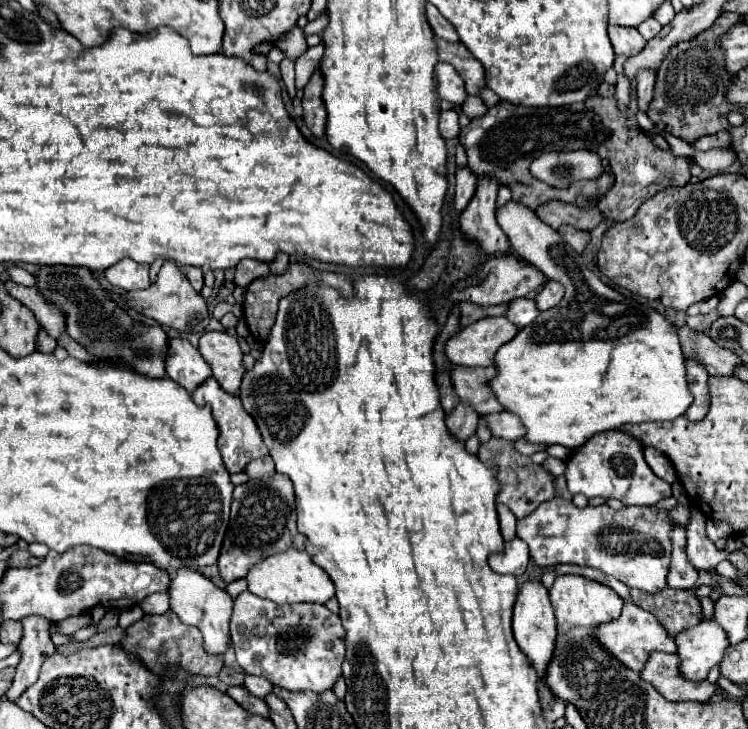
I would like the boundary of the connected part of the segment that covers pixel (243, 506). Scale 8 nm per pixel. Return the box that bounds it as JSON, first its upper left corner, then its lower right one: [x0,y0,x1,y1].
[217,474,305,584]

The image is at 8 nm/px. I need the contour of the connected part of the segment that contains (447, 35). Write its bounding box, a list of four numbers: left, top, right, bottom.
[427,4,459,42]

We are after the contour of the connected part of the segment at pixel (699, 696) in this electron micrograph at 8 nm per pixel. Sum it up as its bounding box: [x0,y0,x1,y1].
[641,652,717,702]

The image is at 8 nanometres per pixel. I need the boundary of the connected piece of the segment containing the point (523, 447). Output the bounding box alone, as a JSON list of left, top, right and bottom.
[515,438,547,456]

